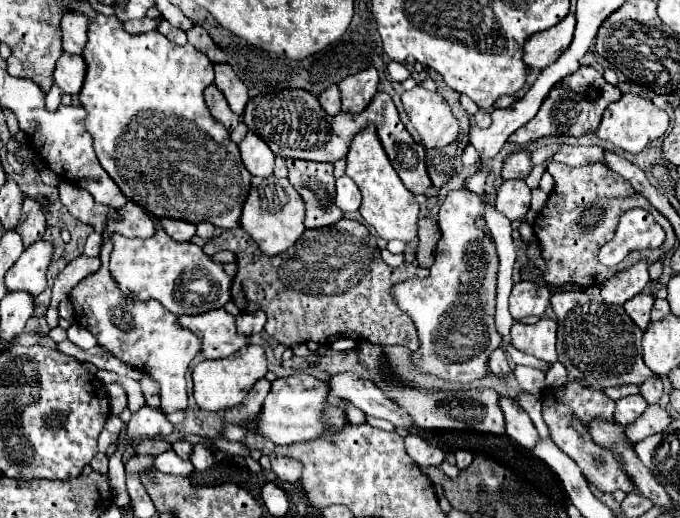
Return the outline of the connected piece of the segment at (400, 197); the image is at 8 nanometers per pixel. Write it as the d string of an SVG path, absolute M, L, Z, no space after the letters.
M364 127L360 131L346 155L346 175L358 185L362 191L362 205L360 213L364 221L376 231L378 237L390 241L390 239L400 239L404 243L412 241L418 231L418 203L414 201L414 195L402 185L400 177L396 175L378 135L376 127Z

